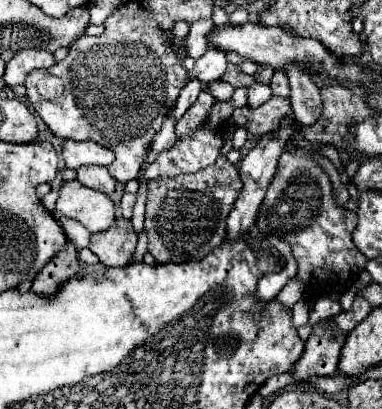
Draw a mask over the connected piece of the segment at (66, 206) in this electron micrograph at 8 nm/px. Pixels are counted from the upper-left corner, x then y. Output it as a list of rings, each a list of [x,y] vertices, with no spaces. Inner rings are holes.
[[[78,180],[64,182],[54,212],[78,220],[90,232],[104,232],[114,222],[114,202],[92,188],[82,186]]]

